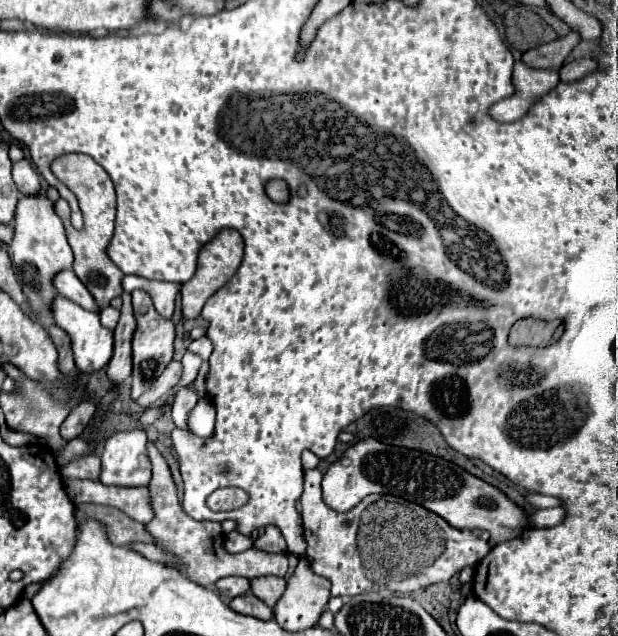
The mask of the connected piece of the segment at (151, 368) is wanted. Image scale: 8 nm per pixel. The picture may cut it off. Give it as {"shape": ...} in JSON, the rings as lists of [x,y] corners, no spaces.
{"shape":[[[138,290],[132,292],[132,304],[134,304],[134,314],[138,320],[138,328],[132,340],[132,352],[134,352],[134,370],[132,370],[132,400],[138,400],[138,396],[146,390],[150,390],[154,386],[154,382],[158,380],[158,376],[162,374],[162,370],[168,366],[168,362],[174,356],[174,338],[176,338],[176,330],[174,324],[162,316],[158,316],[158,312],[154,310],[152,298],[146,290]]]}

